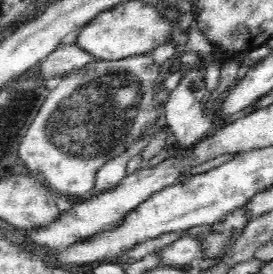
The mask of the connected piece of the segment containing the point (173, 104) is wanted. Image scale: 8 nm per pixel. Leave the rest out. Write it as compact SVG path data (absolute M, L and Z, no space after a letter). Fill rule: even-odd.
M198 66L191 67L187 74L181 78L181 82L170 92L165 103L166 126L171 133L175 150L181 152L192 151L203 138L209 128L215 128L215 121L201 107L206 92L205 77Z

